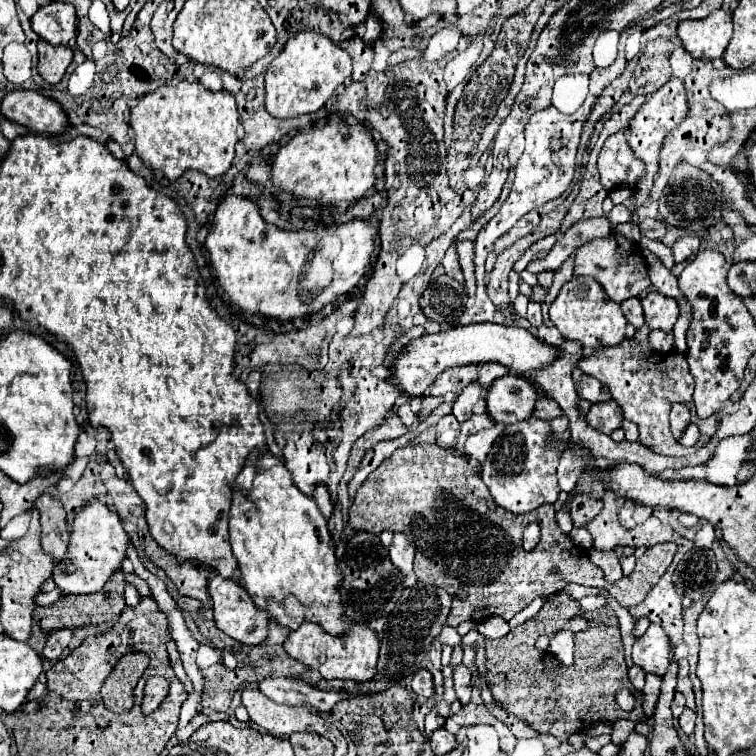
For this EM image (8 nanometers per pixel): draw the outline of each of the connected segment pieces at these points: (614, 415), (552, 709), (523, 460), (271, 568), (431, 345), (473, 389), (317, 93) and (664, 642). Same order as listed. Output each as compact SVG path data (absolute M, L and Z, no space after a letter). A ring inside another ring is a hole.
M608 400L602 404L594 404L590 408L590 412L586 414L586 418L592 428L600 430L602 434L612 434L616 428L622 426L624 414L622 414L622 408L618 406L618 402Z
M562 590L548 598L534 618L526 620L518 628L512 628L504 638L484 638L486 682L496 704L514 714L516 718L520 718L522 722L526 722L536 732L546 732L560 740L568 740L572 732L590 728L594 722L600 720L630 720L630 712L624 712L616 702L616 692L620 688L632 690L634 686L632 682L628 682L628 666L624 662L624 646L620 640L618 620L609 605L584 614L590 627L584 632L574 634L572 666L562 666L554 658L543 660L544 655L541 655L541 652L528 650L528 646L534 646L538 636L552 638L560 630L564 630L578 612L578 600L574 600L570 594ZM556 668L566 668L566 676L548 674Z
M530 418L506 426L482 466L482 480L494 502L514 514L526 514L546 502L554 502L560 492L556 480L560 450L562 446L558 448L550 442L550 426L544 420Z
M254 450L236 476L230 508L230 544L238 560L244 590L250 594L252 602L266 608L278 624L294 630L304 620L310 620L330 634L342 634L346 630L348 622L342 620L342 606L338 606L338 578L342 576L338 574L336 556L330 546L328 522L316 502L294 486L292 474L270 450Z
M488 322L470 324L470 326L450 328L438 334L426 334L418 340L412 340L402 350L400 358L394 362L394 382L410 396L424 396L426 388L432 386L434 378L452 366L498 362L520 376L528 376L534 370L544 370L552 366L556 360L558 360L558 348L538 340L524 328L508 328Z
M474 380L474 382L470 382L470 384L462 390L462 394L458 396L458 400L454 402L452 414L456 416L456 420L458 420L458 422L468 420L470 414L472 414L472 408L476 406L476 402L478 402L480 398L482 398L482 386Z
M322 34L292 36L284 50L266 70L266 110L274 118L294 118L320 110L336 90L350 82L352 60L330 38Z
M650 624L644 636L640 636L632 648L632 660L644 672L664 676L670 668L670 638L658 626Z

